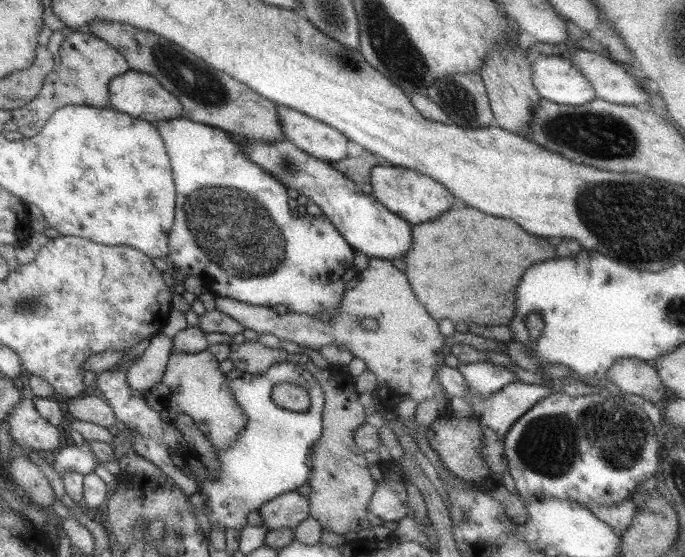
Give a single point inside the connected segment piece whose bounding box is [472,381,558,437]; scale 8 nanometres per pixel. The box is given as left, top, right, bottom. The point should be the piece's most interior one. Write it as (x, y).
(504, 407)

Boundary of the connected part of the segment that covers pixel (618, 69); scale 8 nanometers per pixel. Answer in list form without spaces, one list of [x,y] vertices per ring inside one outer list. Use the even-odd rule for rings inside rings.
[[[571,49],[567,56],[591,84],[595,98],[611,104],[645,107],[647,92],[631,78],[631,74],[619,63],[613,62],[606,54],[585,49]]]

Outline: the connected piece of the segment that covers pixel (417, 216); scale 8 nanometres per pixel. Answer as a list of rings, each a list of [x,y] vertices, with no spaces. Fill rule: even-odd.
[[[375,165],[370,170],[370,185],[372,195],[385,207],[411,225],[433,220],[443,214],[453,204],[453,194],[435,179],[416,170],[401,168],[401,166]]]

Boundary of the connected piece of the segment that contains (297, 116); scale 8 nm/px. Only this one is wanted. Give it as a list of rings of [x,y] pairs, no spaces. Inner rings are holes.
[[[276,105],[277,119],[284,138],[299,150],[319,160],[343,160],[347,156],[347,139],[337,130],[287,106]]]

